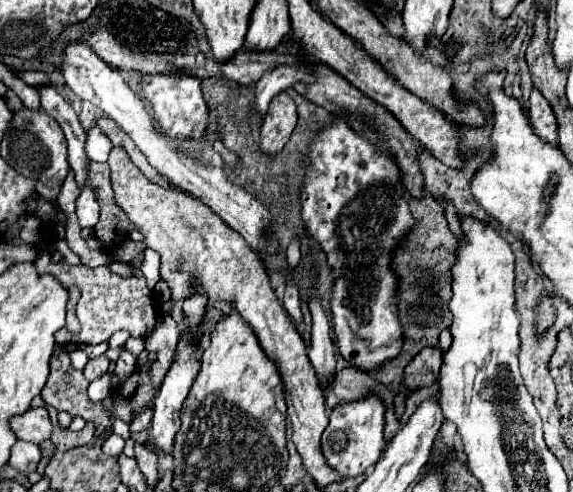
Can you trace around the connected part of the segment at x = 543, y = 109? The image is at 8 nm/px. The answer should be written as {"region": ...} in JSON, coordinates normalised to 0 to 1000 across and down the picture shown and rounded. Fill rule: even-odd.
{"region":[[[937,181],[927,185],[923,246],[927,246],[934,274],[941,274],[944,283],[951,283],[951,287],[972,283],[972,246],[969,246],[965,222],[962,222],[958,205]]]}

